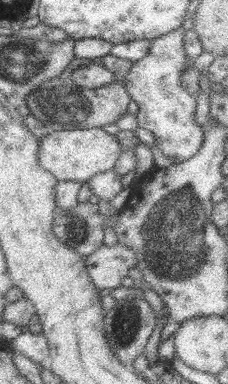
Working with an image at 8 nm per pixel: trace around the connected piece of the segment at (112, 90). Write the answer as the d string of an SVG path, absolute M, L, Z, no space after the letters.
M112 55L104 56L100 64L115 75L115 80L100 88L80 88L76 86L76 82L72 82L69 73L42 82L26 97L26 106L30 110L30 115L38 118L50 133L59 130L102 128L106 124L116 124L120 116L128 112L128 104L132 101L124 88L124 82L121 81L128 74L132 63L131 60Z

